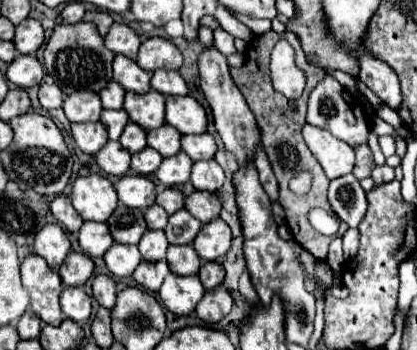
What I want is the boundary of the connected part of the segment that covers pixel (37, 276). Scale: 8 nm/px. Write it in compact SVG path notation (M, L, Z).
M32 254L22 262L22 286L30 294L30 306L34 314L44 324L58 326L62 322L62 312L58 304L62 280L58 272L54 272L38 254Z

